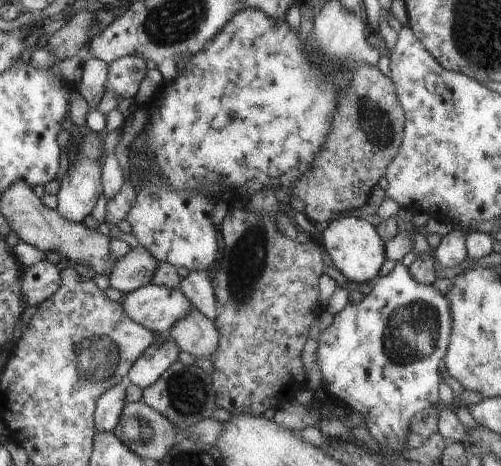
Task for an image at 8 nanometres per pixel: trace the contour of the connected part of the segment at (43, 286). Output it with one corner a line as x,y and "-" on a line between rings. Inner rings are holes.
49,260
21,268
20,292
23,311
52,296
60,286
60,273

